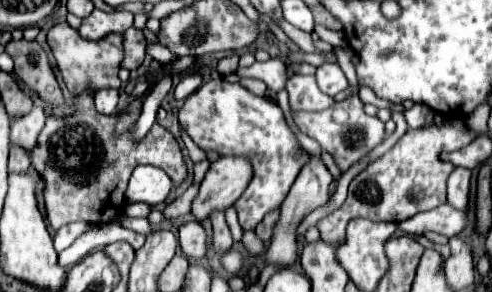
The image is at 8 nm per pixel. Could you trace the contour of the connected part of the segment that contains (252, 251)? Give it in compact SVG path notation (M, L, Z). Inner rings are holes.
M244 231L242 241L250 259L257 258L264 252L263 242L254 231Z

